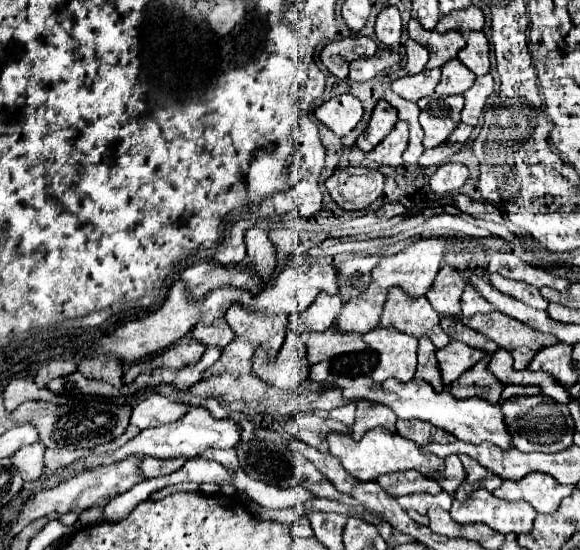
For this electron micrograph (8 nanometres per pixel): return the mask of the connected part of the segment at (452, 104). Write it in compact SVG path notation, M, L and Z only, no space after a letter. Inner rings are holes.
M426 96L418 102L420 124L424 128L424 146L440 146L460 122L460 112L464 108L462 96Z

